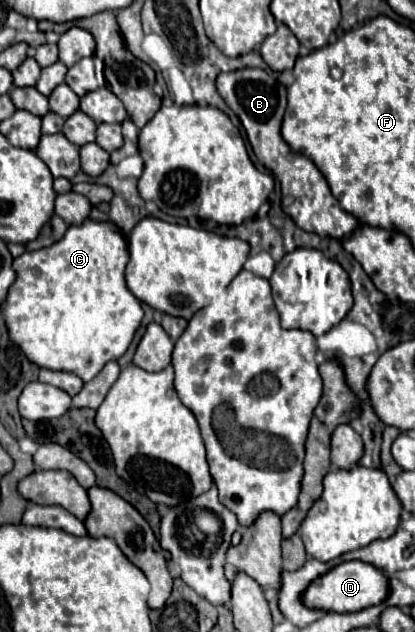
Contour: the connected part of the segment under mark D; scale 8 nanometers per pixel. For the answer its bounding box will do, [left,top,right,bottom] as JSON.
[301,561,387,613]

